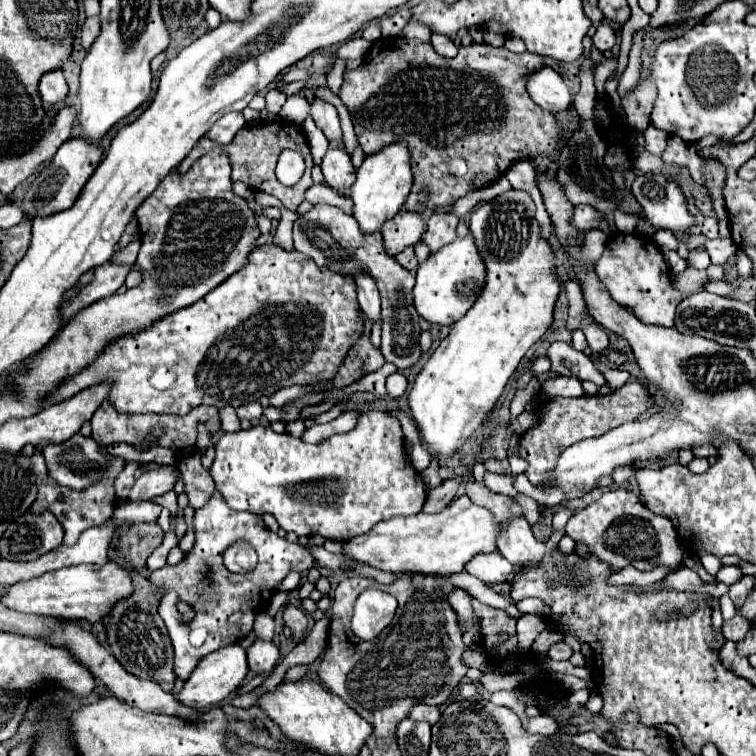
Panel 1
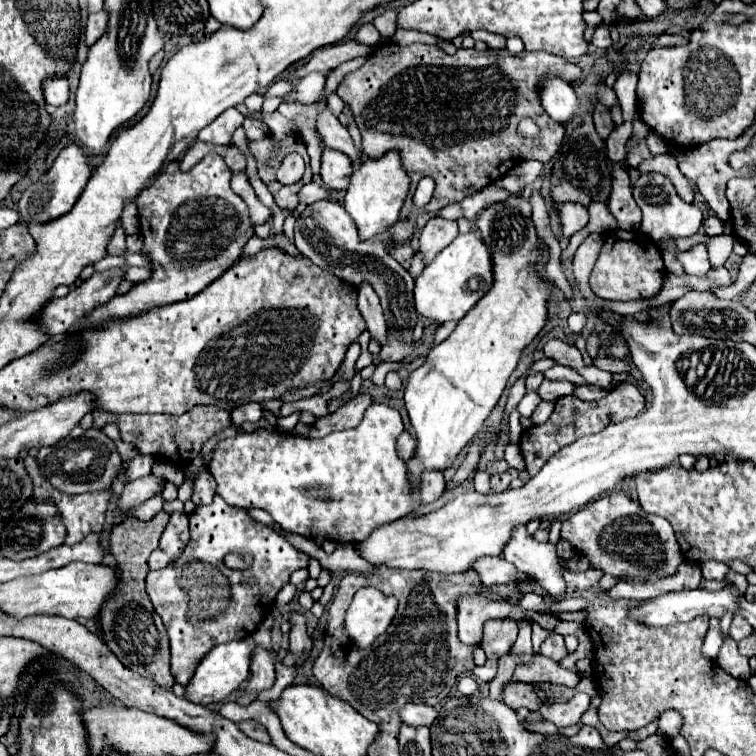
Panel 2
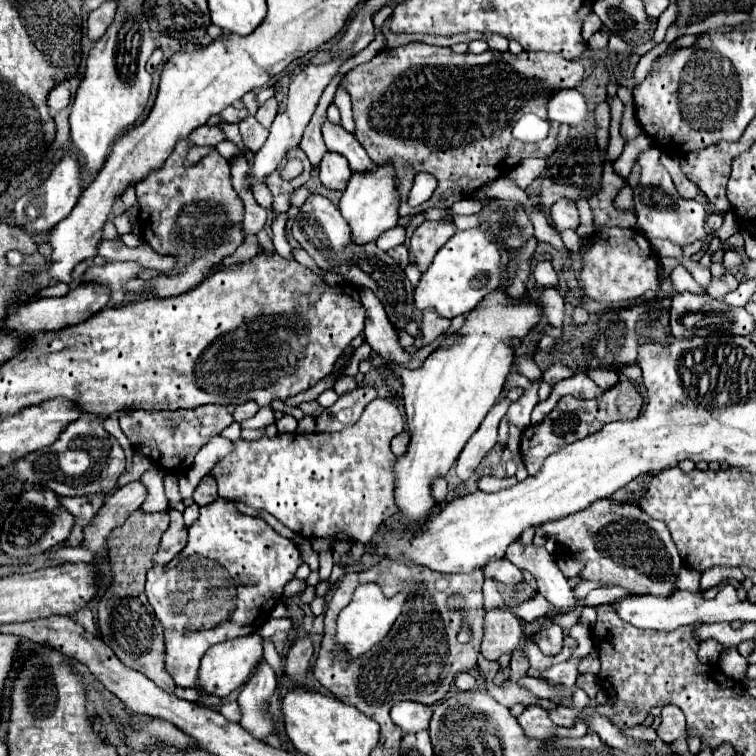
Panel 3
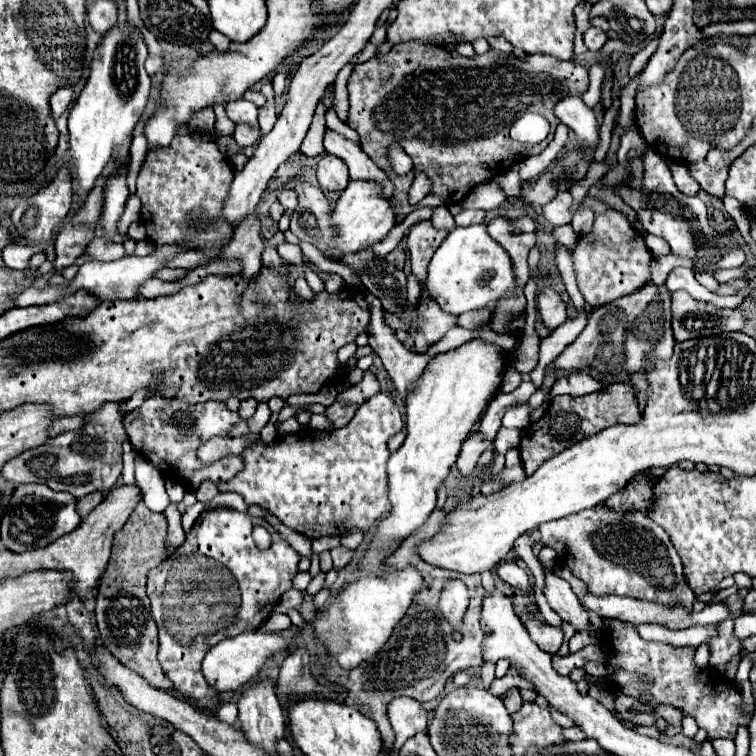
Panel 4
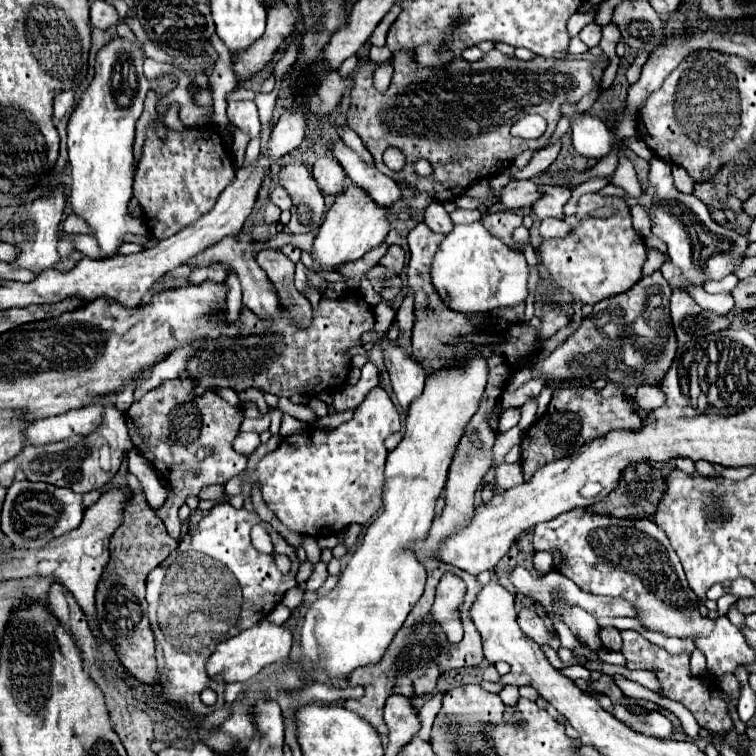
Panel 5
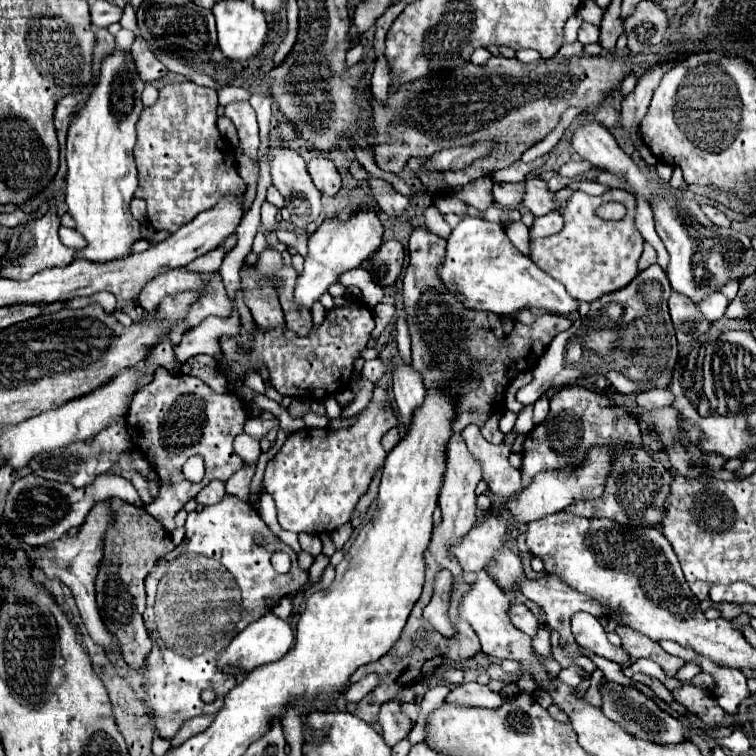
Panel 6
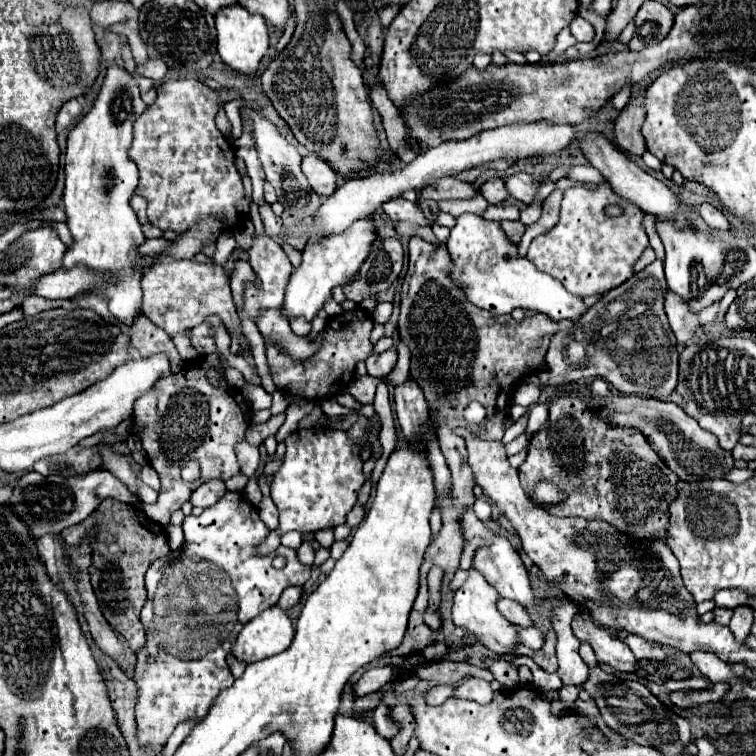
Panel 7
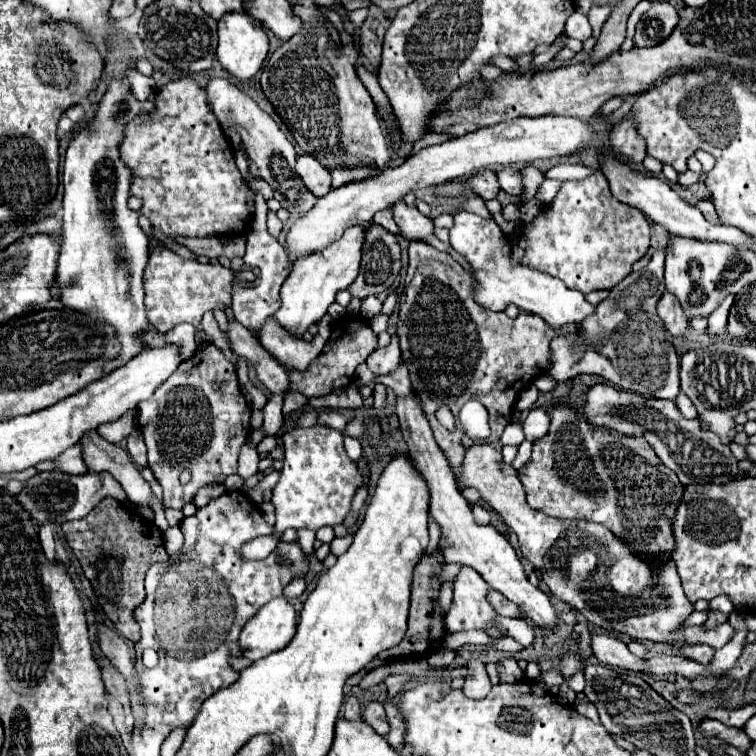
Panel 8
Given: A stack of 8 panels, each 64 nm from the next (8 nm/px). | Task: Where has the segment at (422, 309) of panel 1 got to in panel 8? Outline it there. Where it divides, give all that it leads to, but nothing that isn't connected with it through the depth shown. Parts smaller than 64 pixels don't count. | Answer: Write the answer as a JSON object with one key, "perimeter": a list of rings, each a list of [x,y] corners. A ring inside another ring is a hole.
{"perimeter":[[[452,210],[452,216],[454,216],[454,226],[450,228],[450,246],[472,264],[474,268],[472,276],[478,284],[474,298],[482,306],[490,310],[504,310],[508,304],[516,304],[520,310],[540,316],[550,328],[562,328],[566,324],[582,324],[588,316],[594,314],[596,306],[590,304],[582,292],[570,290],[562,280],[536,272],[534,268],[512,264],[506,236],[494,220],[484,220],[466,210]]]}

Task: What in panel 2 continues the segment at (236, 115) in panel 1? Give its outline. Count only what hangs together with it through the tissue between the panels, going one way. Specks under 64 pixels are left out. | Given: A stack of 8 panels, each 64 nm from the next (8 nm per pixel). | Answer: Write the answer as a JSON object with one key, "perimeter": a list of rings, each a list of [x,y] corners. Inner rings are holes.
{"perimeter":[[[228,108],[228,112],[220,114],[212,124],[208,124],[208,128],[202,128],[200,134],[196,136],[196,140],[200,142],[212,142],[215,145],[228,145],[232,132],[242,126],[244,116],[236,110],[236,108]]]}

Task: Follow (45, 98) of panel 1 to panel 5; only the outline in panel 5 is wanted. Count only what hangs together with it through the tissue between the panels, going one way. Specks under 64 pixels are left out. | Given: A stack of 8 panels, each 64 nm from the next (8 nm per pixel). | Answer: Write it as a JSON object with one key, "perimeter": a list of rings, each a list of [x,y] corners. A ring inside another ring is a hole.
{"perimeter":[[[60,92],[54,98],[54,120],[60,120],[72,108],[74,108],[74,94],[72,92]]]}

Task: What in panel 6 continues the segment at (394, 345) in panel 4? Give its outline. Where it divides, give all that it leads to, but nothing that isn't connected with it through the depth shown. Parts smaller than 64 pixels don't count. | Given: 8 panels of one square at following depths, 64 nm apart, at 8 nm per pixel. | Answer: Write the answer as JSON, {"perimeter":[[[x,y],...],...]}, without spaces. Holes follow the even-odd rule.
{"perimeter":[[[396,364],[392,368],[392,390],[398,406],[398,418],[408,428],[414,412],[422,406],[426,394],[420,374],[412,366]]]}

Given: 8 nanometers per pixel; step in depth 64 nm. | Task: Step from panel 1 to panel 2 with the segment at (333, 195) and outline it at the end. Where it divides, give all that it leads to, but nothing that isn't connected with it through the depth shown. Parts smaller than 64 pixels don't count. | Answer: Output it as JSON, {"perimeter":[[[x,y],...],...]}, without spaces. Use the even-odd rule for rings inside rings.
{"perimeter":[[[312,182],[306,184],[306,186],[302,186],[300,192],[298,192],[300,204],[312,204],[312,202],[324,200],[324,198],[330,198],[328,192],[326,192],[322,186],[316,186],[316,184],[312,184]]]}

